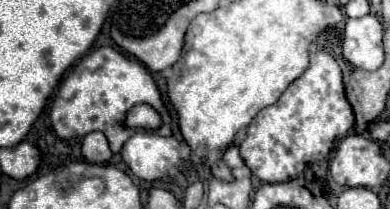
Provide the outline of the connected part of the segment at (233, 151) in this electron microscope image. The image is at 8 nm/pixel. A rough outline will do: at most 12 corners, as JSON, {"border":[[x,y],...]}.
{"border":[[237,145],[227,147],[223,159],[229,167],[241,167]]}

